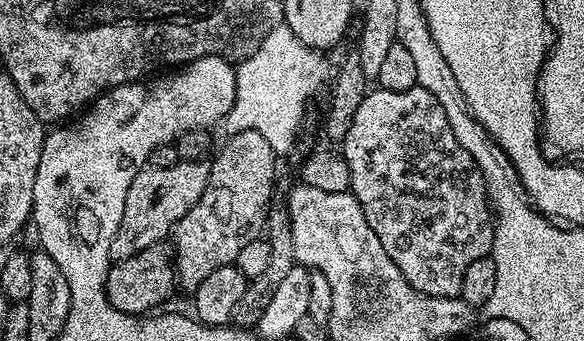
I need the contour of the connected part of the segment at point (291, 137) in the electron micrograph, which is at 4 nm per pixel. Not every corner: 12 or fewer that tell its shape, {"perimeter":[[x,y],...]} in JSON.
{"perimeter":[[286,25],[241,59],[227,135],[294,144],[332,74]]}

